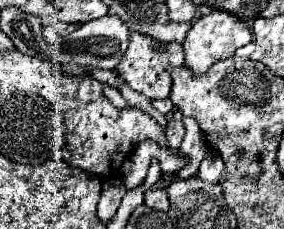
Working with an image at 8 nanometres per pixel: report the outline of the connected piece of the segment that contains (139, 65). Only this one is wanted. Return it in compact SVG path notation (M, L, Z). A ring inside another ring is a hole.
M139 32L131 34L131 42L129 48L125 52L125 56L121 58L121 64L117 64L117 72L119 76L137 92L145 94L147 98L167 98L169 90L171 90L171 76L167 72L169 64L183 64L183 46L181 44L167 44L165 52L155 50L159 42L157 40L149 40L147 36L141 36Z

